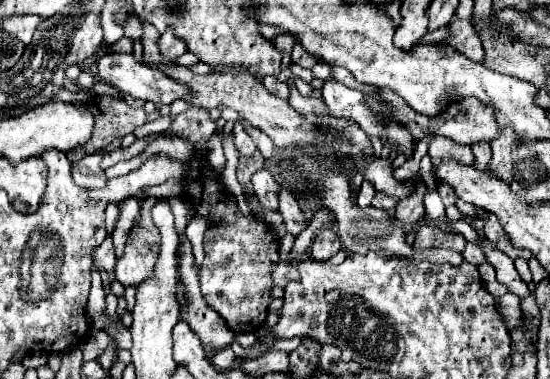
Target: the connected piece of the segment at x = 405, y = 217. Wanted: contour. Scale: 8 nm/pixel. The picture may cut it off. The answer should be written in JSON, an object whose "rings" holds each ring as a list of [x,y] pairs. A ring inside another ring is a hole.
{"rings":[[[419,182],[419,194],[415,194],[415,198],[405,198],[403,202],[397,204],[393,216],[397,222],[403,224],[411,224],[411,222],[419,222],[421,214],[423,214],[423,196],[425,196],[425,186]]]}

